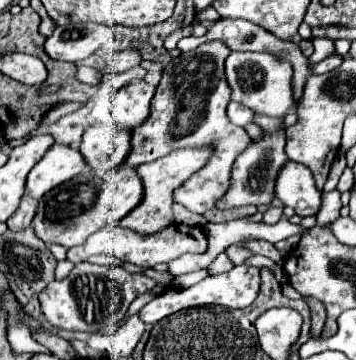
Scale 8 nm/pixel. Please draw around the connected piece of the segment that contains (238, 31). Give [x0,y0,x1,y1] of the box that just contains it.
[177,20,311,104]

